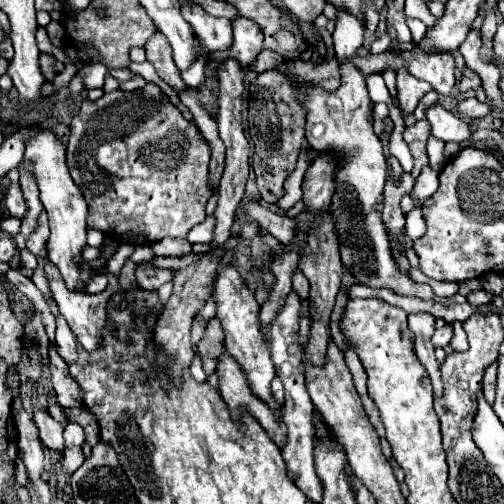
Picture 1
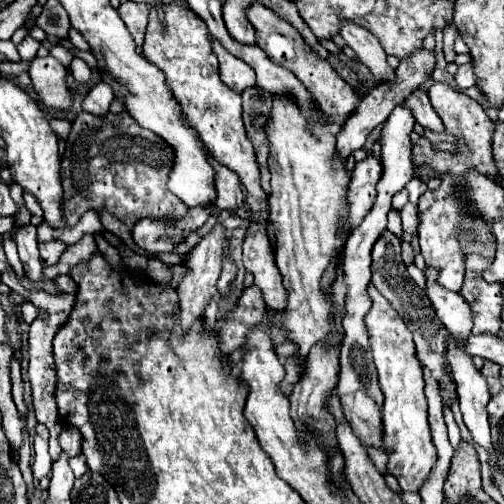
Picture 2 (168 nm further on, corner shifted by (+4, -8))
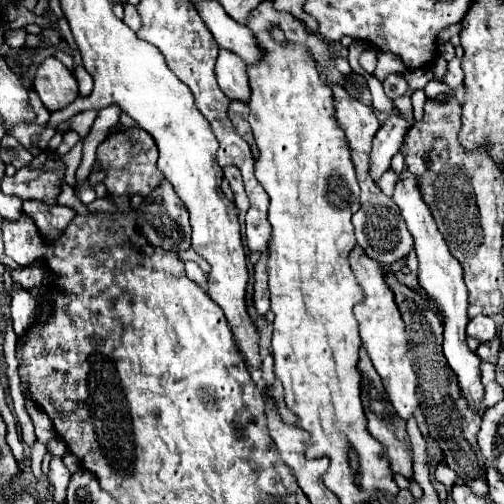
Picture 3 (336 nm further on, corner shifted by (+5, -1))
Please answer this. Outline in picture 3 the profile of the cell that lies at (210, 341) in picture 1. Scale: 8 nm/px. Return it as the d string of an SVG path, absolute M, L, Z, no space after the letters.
M261 257L255 263L255 307L259 315L265 315L269 311L269 289L267 289L267 265Z

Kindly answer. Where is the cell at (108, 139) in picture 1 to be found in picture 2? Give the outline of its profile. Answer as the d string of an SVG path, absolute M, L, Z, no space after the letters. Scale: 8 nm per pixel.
M126 110L116 116L112 112L104 116L80 112L72 122L72 130L66 140L66 152L62 156L60 176L64 186L64 220L68 220L68 226L74 226L88 210L96 210L98 216L100 210L106 210L132 230L136 220L148 216L184 218L190 208L184 202L180 202L176 194L168 190L168 174L172 172L172 166L174 166L174 148L154 132L140 128Z

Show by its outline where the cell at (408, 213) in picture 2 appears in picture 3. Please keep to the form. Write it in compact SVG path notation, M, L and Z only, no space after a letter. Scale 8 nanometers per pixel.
M405 177L399 179L395 183L395 193L393 193L393 201L399 205L401 215L411 231L411 235L415 237L415 253L419 259L419 285L421 289L431 295L437 303L437 307L443 313L443 321L445 321L445 341L443 341L443 355L447 357L449 367L455 371L461 391L463 395L469 399L469 405L473 411L479 409L479 403L483 399L483 385L481 385L481 359L467 347L465 343L465 327L467 327L467 307L469 307L469 293L467 287L463 283L463 269L459 267L459 261L455 261L455 257L451 257L447 243L443 241L443 235L439 233L417 185L413 177Z

